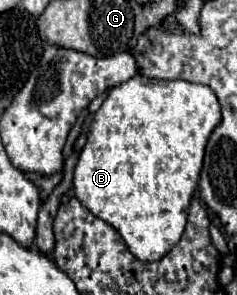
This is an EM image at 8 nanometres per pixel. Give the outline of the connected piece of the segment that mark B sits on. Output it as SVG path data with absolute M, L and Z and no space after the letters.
M144 75L114 87L94 113L88 141L74 171L74 195L96 217L118 229L130 253L140 261L162 259L182 237L190 199L198 185L204 149L210 133L220 123L220 105L206 85L184 79L154 83Z

